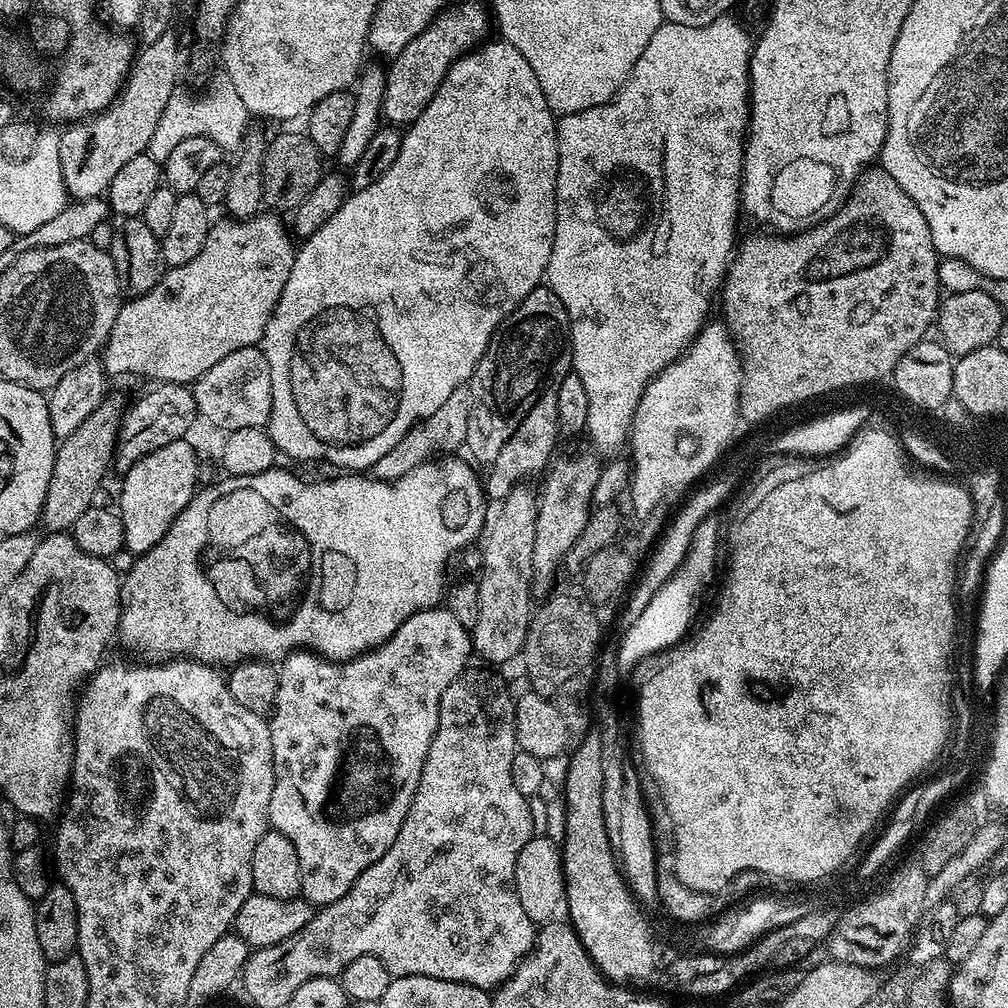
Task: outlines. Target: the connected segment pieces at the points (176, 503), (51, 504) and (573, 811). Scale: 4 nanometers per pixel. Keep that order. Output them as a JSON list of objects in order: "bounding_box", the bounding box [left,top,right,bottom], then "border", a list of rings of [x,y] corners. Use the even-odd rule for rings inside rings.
[{"bounding_box":[118,439,202,554],"border":[[[184,439],[161,446],[153,453],[146,454],[140,461],[123,473],[124,485],[120,488],[118,511],[124,527],[124,548],[132,554],[143,554],[158,546],[170,530],[174,518],[186,510],[192,497],[198,491],[196,475],[202,467],[194,450]]]},{"bounding_box":[42,399,122,533],"border":[[[105,399],[104,403],[74,430],[74,434],[59,441],[54,458],[54,470],[50,474],[50,486],[46,490],[46,502],[42,513],[42,524],[48,527],[49,533],[67,533],[78,522],[81,514],[93,507],[96,491],[104,480],[104,475],[113,467],[117,436],[120,432],[122,408]]]},{"bounding_box":[562,731,651,986],"border":[[[589,731],[577,744],[580,745],[577,748],[575,745],[568,756],[568,769],[562,785],[566,810],[562,855],[567,919],[605,980],[613,985],[636,986],[636,977],[648,975],[651,969],[648,935],[615,872],[618,858],[612,853],[615,852],[614,845],[606,834],[606,818],[602,814],[602,742],[599,731]]]}]

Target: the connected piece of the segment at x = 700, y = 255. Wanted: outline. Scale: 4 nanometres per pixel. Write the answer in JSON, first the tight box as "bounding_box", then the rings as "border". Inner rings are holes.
{"bounding_box":[546,14,754,458],"border":[[[725,14],[703,26],[682,26],[667,22],[660,24],[658,30],[654,30],[650,42],[646,42],[642,58],[638,58],[634,70],[630,70],[626,82],[613,99],[569,116],[560,116],[556,125],[556,229],[554,246],[550,250],[546,284],[562,302],[568,315],[572,368],[586,388],[589,407],[587,439],[591,447],[604,458],[619,453],[616,451],[625,447],[628,434],[632,431],[634,410],[649,380],[654,379],[667,364],[680,357],[692,343],[692,338],[704,327],[709,319],[708,299],[715,288],[717,291],[721,287],[734,255],[734,245],[738,240],[736,212],[738,216],[741,209],[740,168],[744,164],[744,142],[748,131],[748,60],[752,57],[754,40],[753,37],[748,37],[749,29],[739,19],[731,20],[730,17],[731,15]]]}

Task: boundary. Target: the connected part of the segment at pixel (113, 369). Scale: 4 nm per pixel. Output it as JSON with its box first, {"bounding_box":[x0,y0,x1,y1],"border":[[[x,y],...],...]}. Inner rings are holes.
{"bounding_box":[102,214,297,386],"border":[[[261,214],[259,216],[251,216],[248,220],[223,219],[217,219],[213,223],[212,229],[208,231],[206,246],[202,246],[202,254],[198,254],[198,258],[186,262],[186,266],[168,268],[164,275],[160,277],[158,286],[154,286],[154,290],[133,295],[129,304],[128,301],[121,303],[120,313],[114,318],[114,326],[108,335],[108,342],[102,349],[102,363],[109,377],[137,376],[140,380],[152,380],[150,382],[159,382],[161,384],[180,383],[191,386],[195,384],[198,377],[206,374],[206,370],[210,370],[210,366],[222,362],[222,358],[226,358],[228,354],[234,354],[234,350],[251,348],[263,341],[266,326],[278,306],[278,298],[282,298],[282,290],[286,290],[286,282],[290,278],[290,270],[294,270],[297,245],[295,243],[292,244],[292,240],[294,241],[293,233],[285,221],[284,224],[280,221],[283,219],[279,215]]]}

